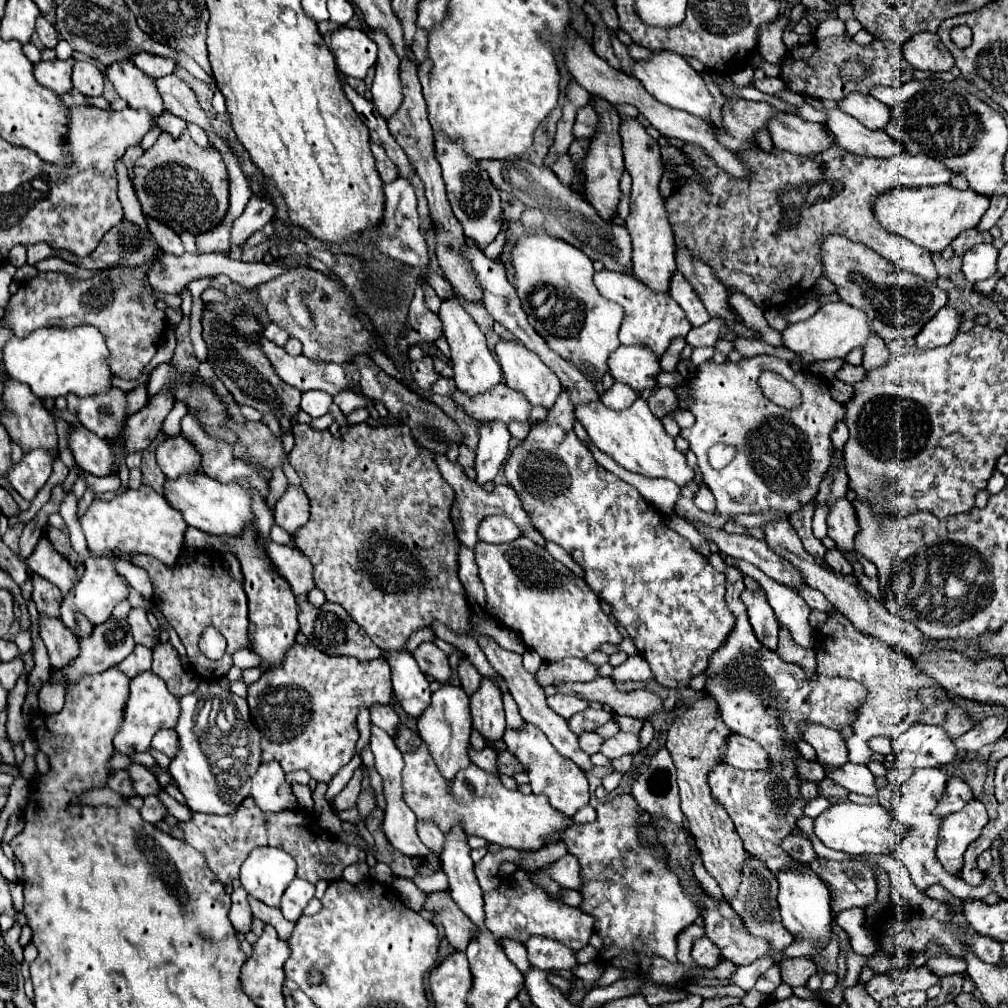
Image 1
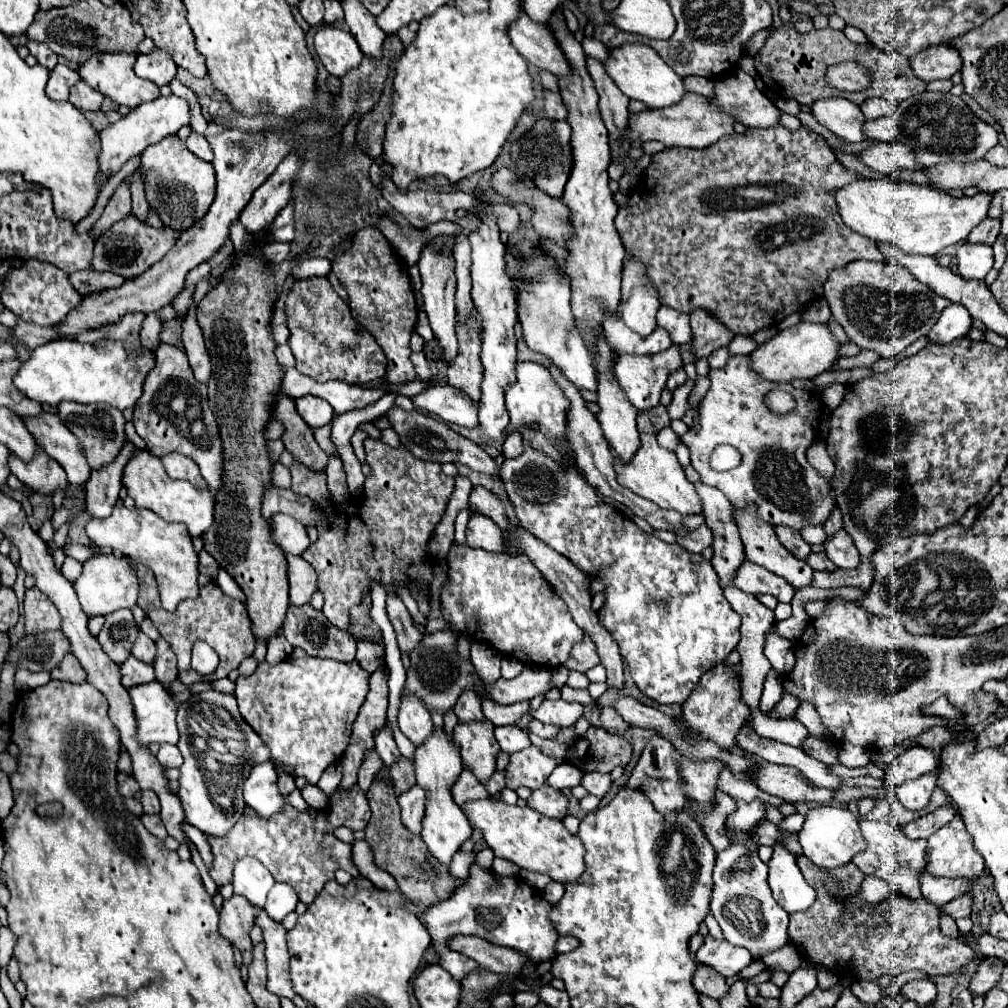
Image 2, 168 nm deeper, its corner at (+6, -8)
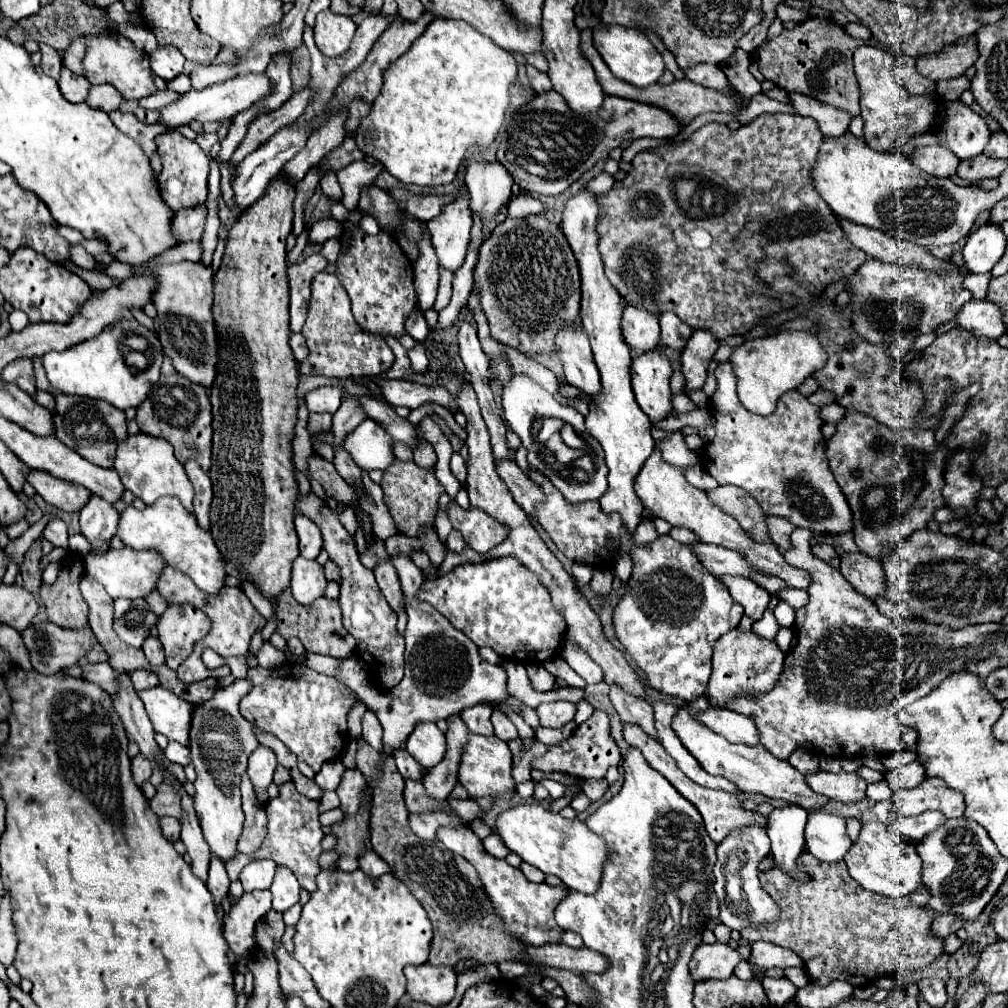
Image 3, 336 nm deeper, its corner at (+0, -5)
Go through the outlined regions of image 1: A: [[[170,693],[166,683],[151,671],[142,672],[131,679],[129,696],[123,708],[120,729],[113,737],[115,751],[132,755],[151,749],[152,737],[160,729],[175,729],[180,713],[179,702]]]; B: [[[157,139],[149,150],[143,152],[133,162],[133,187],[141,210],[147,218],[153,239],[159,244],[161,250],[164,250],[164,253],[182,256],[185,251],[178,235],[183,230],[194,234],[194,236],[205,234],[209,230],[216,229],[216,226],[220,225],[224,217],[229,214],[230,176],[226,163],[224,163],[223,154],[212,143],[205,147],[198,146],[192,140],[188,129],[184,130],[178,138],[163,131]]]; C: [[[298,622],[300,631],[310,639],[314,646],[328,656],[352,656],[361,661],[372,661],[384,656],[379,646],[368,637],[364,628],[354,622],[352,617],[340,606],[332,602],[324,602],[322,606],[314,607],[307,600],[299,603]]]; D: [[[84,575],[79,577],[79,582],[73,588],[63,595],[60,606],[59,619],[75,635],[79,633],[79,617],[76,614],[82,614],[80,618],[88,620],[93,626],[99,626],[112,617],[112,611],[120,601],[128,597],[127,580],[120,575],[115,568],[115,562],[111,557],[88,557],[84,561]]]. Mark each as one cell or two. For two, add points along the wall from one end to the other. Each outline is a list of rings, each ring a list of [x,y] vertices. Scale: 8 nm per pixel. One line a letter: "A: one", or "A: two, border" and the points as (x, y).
A: one
B: two, border (147, 219), (150, 218), (161, 224), (166, 224), (178, 234)
C: one
D: one

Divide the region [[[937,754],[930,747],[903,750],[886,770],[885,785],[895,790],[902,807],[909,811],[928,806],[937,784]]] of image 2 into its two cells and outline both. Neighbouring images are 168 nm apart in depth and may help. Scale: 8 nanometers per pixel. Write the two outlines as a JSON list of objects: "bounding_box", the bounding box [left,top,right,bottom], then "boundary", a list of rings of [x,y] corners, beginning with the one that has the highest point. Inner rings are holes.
[{"bounding_box":[884,746,937,788],"boundary":[[[913,746],[903,750],[890,764],[884,783],[895,788],[922,775],[937,773],[937,766],[937,754],[930,747]]]},{"bounding_box":[894,772,937,811],"boundary":[[[932,772],[895,787],[894,790],[903,808],[909,811],[919,811],[928,806],[930,795],[937,786],[936,782],[937,773]]]}]

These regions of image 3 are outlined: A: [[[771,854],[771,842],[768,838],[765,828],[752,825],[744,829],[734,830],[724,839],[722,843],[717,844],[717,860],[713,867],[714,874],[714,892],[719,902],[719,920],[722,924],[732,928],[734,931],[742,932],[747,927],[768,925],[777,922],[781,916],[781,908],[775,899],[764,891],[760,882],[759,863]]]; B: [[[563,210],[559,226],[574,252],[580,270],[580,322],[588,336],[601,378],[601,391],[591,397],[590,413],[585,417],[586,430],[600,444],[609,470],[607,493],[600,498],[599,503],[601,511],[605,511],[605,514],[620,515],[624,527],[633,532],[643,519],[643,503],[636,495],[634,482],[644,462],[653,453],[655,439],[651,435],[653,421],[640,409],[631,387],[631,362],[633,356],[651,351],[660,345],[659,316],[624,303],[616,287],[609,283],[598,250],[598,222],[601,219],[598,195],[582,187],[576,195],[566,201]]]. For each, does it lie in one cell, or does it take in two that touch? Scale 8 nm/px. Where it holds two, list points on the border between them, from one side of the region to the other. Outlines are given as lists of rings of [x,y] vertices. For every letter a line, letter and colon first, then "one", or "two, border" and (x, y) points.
A: one
B: two, border (624, 303), (620, 324), (621, 334), (632, 356)

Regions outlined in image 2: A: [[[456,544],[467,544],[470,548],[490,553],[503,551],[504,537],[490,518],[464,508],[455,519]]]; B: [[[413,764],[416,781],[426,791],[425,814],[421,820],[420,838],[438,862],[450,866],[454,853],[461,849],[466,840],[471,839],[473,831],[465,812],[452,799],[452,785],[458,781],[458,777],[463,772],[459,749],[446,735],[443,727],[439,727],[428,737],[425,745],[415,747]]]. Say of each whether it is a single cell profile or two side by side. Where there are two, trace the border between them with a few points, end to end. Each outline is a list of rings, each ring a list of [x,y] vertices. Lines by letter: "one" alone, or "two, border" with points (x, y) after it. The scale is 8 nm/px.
A: two, border (472, 512), (469, 515), (464, 532), (466, 542)
B: one

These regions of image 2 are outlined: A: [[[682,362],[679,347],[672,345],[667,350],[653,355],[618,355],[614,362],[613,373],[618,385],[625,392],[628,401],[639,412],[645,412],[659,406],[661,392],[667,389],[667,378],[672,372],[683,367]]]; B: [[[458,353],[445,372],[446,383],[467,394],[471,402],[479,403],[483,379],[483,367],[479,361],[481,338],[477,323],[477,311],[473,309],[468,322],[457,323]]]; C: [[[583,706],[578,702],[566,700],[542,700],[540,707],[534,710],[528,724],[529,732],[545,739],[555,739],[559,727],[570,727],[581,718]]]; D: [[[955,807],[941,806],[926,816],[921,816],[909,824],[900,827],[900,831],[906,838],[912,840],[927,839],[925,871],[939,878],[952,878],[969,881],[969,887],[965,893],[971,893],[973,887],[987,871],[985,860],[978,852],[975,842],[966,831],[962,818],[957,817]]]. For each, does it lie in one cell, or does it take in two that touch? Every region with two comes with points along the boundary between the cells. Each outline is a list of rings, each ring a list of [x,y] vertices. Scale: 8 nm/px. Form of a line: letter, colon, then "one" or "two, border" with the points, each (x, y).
A: one
B: one
C: two, border (533, 718), (546, 723), (558, 727)
D: two, border (956, 817), (941, 828), (926, 838)

